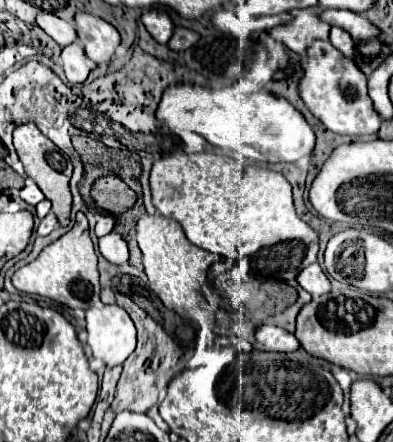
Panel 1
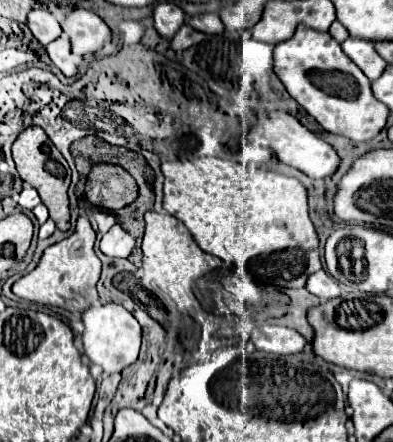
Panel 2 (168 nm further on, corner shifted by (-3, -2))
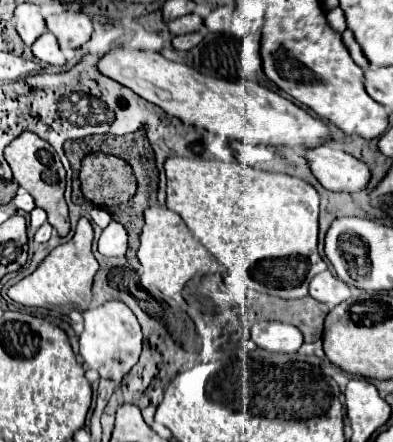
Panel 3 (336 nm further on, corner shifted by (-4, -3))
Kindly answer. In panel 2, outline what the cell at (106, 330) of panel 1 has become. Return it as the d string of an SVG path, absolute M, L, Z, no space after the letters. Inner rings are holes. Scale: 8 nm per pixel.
M103 304L103 306L91 306L83 312L83 346L85 354L93 364L99 364L107 374L121 372L125 366L131 366L139 356L141 346L141 326L133 318L131 312L127 312L119 304Z

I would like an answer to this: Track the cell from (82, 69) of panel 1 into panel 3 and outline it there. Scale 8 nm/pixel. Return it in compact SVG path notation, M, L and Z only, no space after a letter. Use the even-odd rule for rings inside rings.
M44 33L40 35L34 43L32 43L32 55L48 65L64 65L64 57L60 53L60 47L58 47L58 41L52 33Z

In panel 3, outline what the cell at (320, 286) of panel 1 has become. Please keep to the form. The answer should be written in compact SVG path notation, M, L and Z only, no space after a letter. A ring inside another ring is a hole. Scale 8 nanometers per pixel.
M324 271L312 279L310 295L316 301L322 301L330 307L336 307L340 301L346 301L350 297L350 287L344 281L340 281L334 273Z

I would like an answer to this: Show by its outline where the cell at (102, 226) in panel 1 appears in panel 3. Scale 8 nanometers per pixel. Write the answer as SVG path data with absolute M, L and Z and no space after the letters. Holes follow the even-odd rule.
M94 207L94 209L90 211L90 217L92 217L92 221L94 221L96 225L100 225L102 229L112 221L110 213L108 213L106 209L102 209L102 207Z

